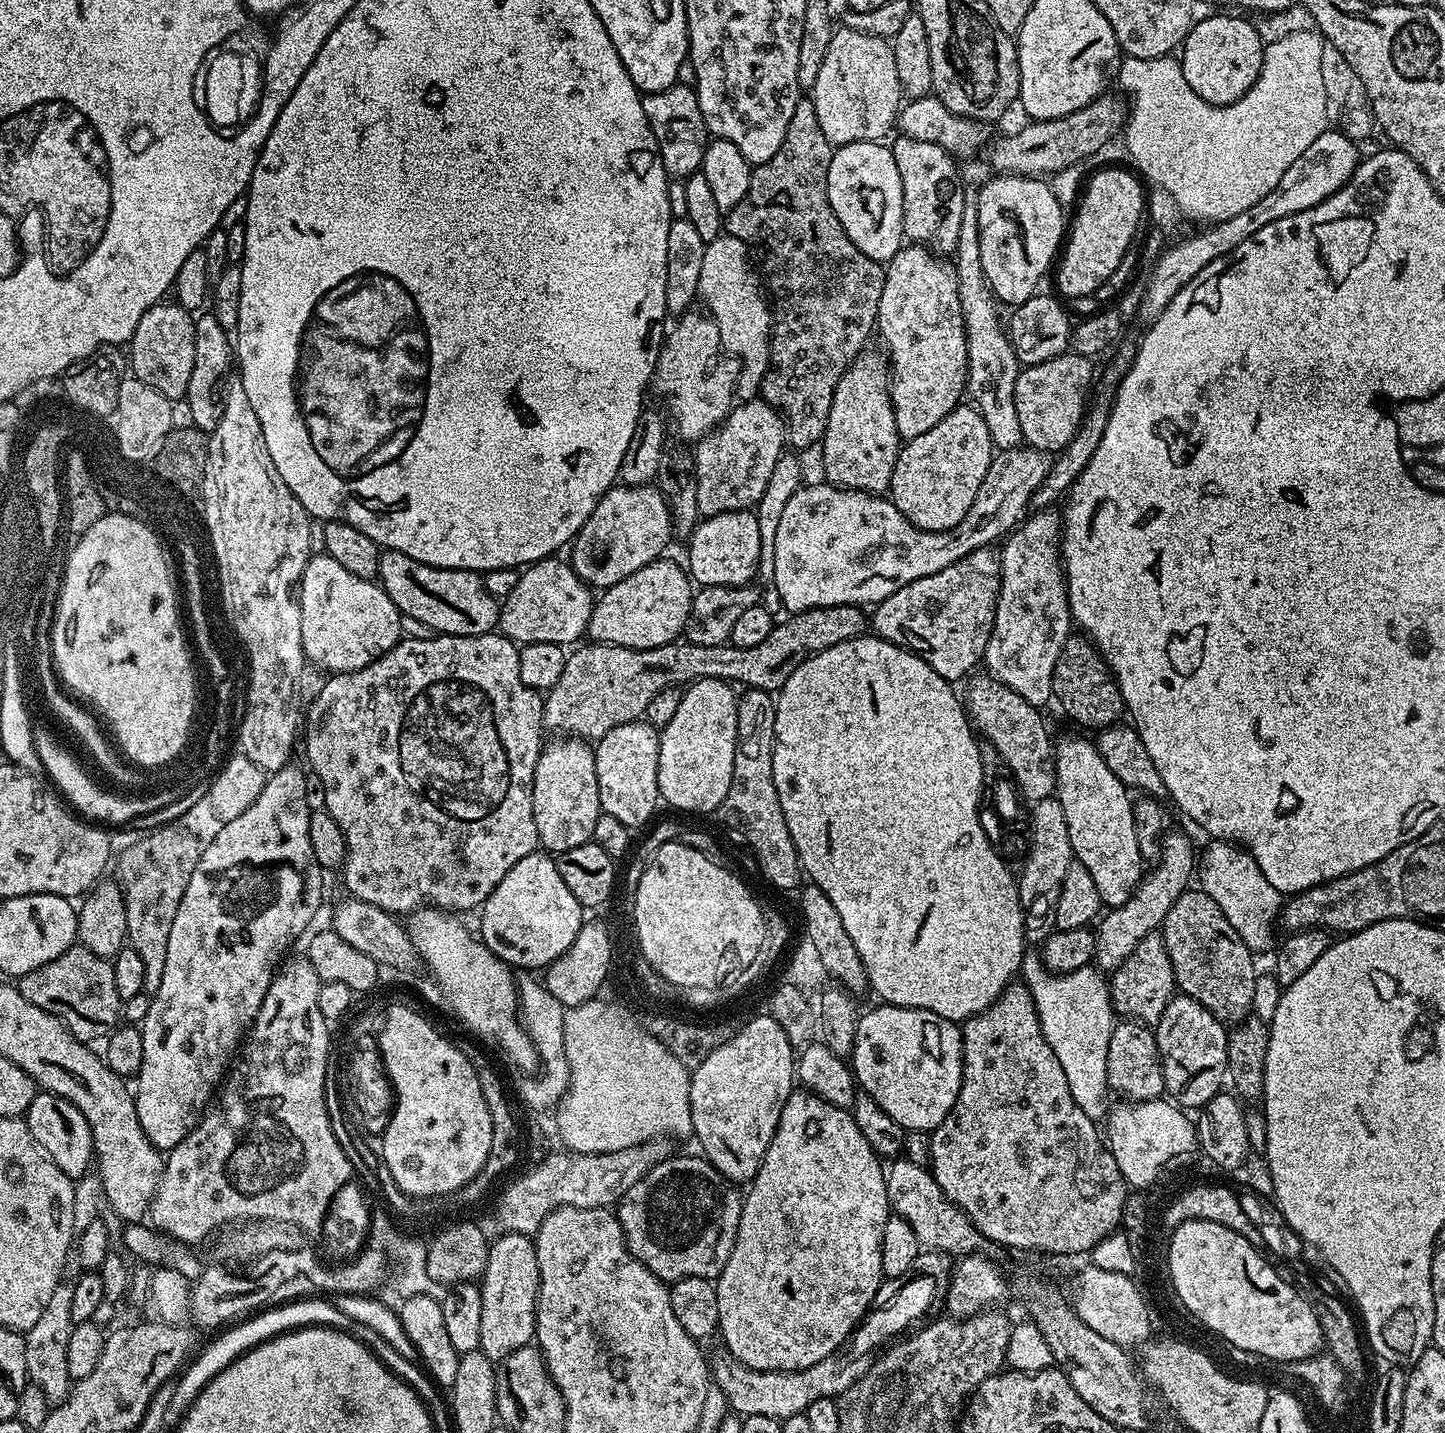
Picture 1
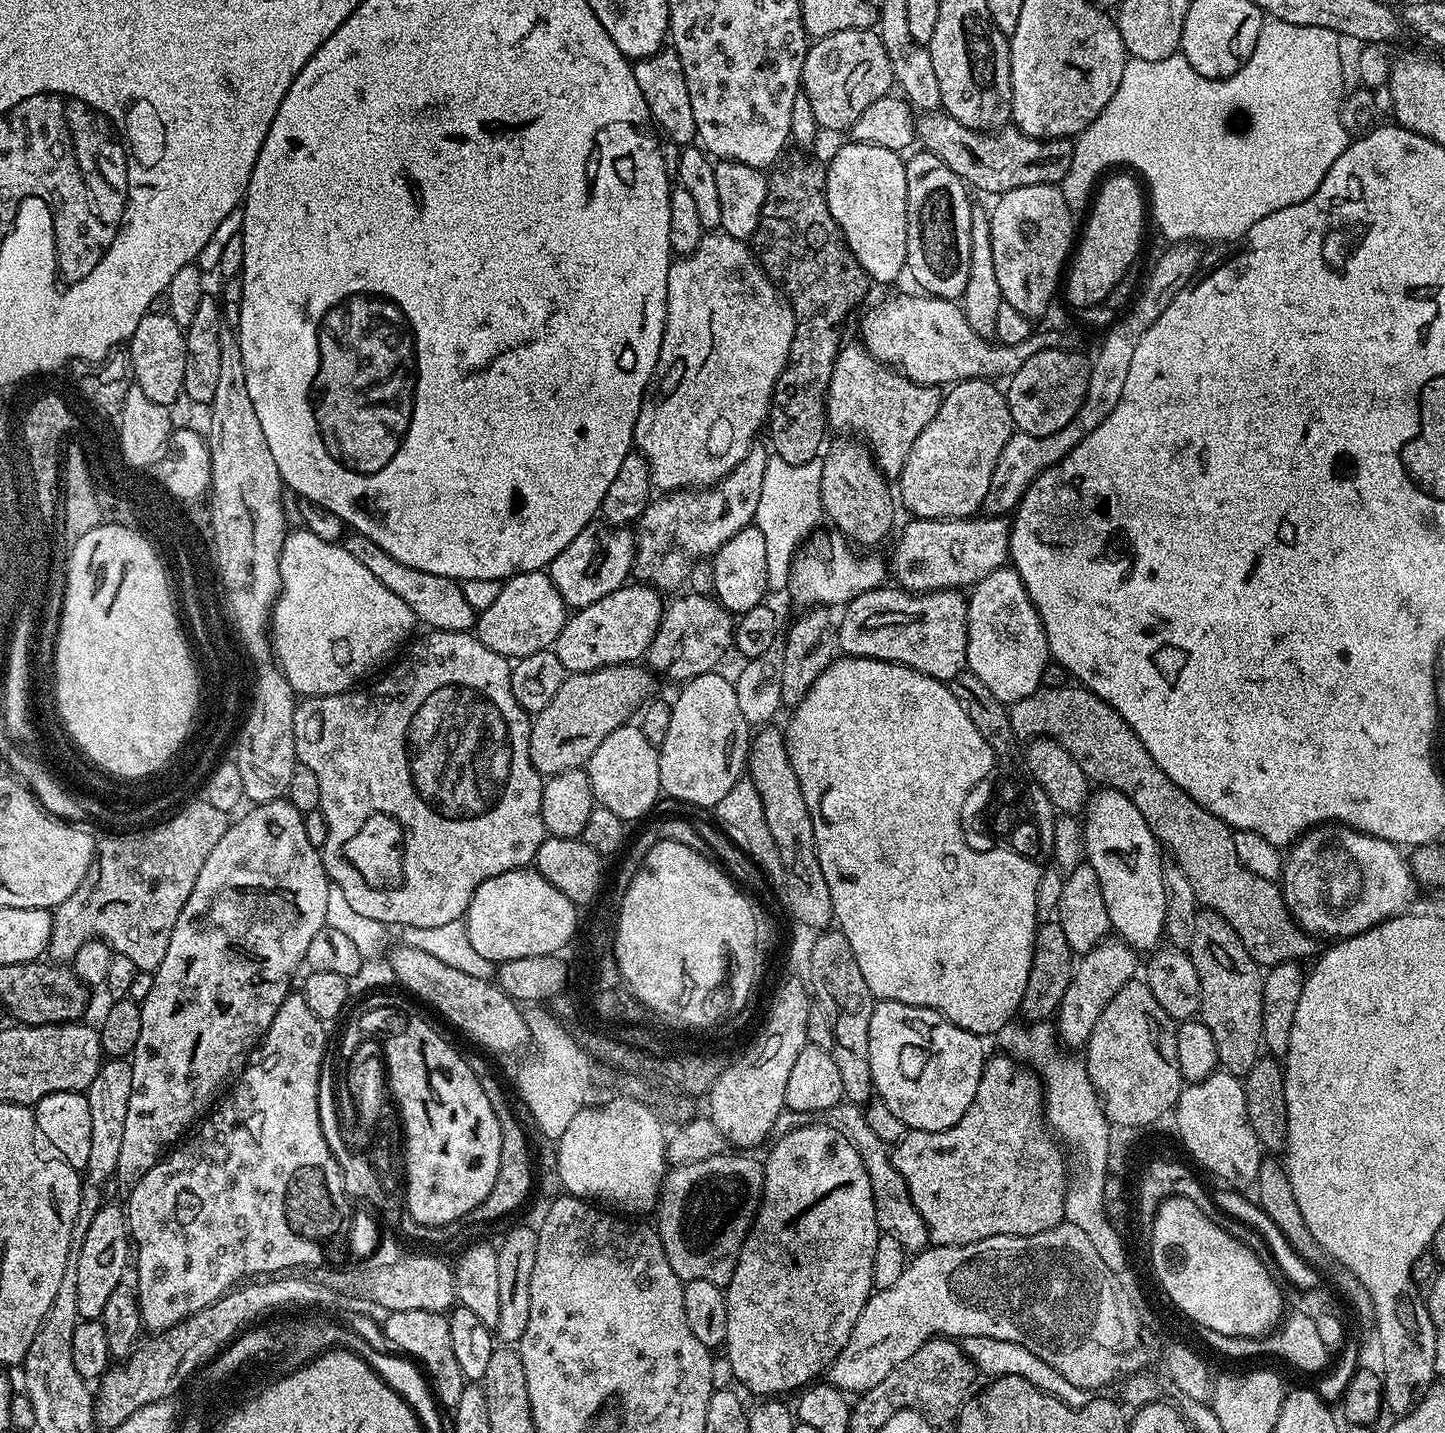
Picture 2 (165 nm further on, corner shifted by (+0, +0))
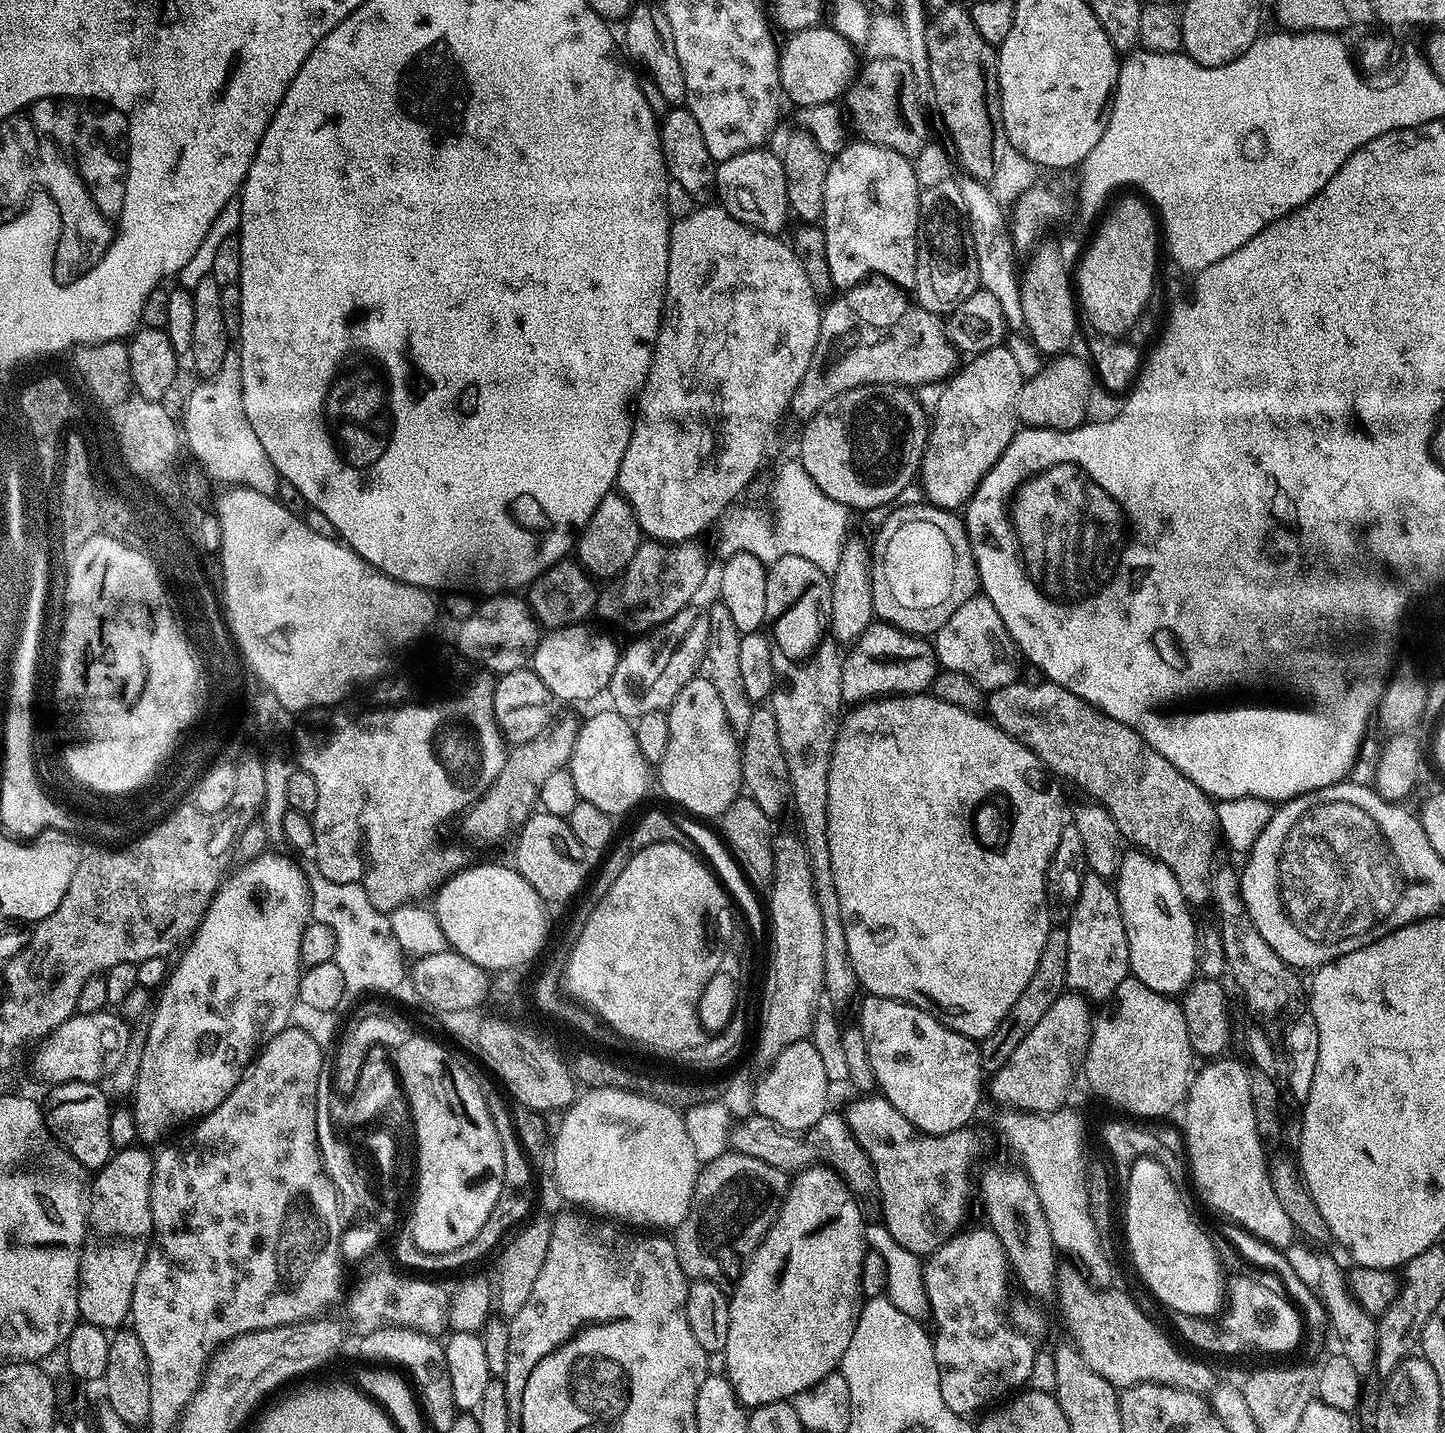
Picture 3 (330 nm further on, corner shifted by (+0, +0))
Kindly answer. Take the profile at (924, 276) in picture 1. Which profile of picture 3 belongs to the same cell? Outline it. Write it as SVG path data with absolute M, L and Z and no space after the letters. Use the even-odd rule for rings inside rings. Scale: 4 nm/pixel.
M867 384L846 390L846 394L838 394L838 398L830 398L818 414L807 420L800 436L798 459L822 494L850 510L880 508L900 500L902 490L917 479L930 427L929 413L924 413L923 406L908 392L911 391L899 384Z

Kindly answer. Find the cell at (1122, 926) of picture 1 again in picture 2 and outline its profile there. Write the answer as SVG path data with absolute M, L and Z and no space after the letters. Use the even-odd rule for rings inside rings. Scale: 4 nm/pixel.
M1105 938L1094 950L1083 953L1075 965L1070 986L1062 994L1062 1002L1054 1013L1054 1027L1057 1037L1065 1045L1083 1049L1094 1030L1094 1022L1102 1018L1102 1010L1110 1006L1110 998L1122 990L1137 975L1136 959L1138 953L1119 938Z

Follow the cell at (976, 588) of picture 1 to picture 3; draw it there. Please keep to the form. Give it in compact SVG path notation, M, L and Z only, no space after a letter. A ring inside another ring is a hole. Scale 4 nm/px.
M869 624L849 648L842 660L840 679L845 702L867 702L889 694L924 694L931 689L938 671L935 647L925 637L913 636L892 624Z

